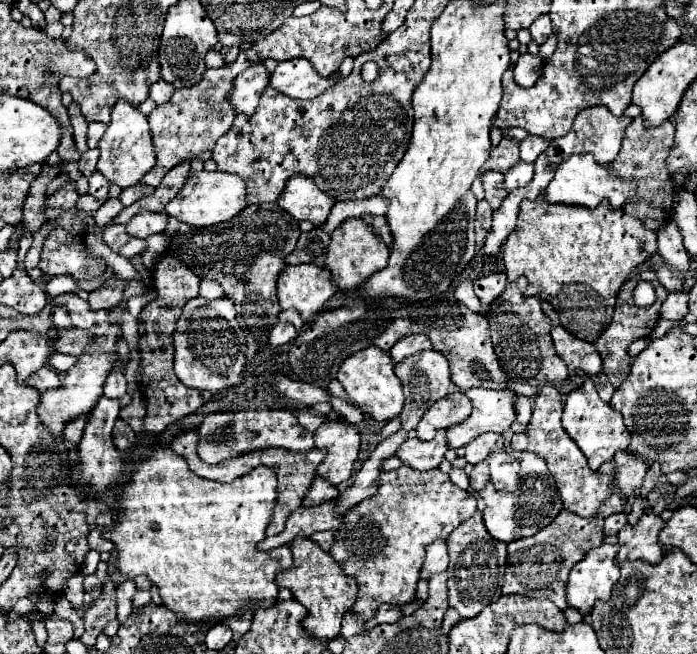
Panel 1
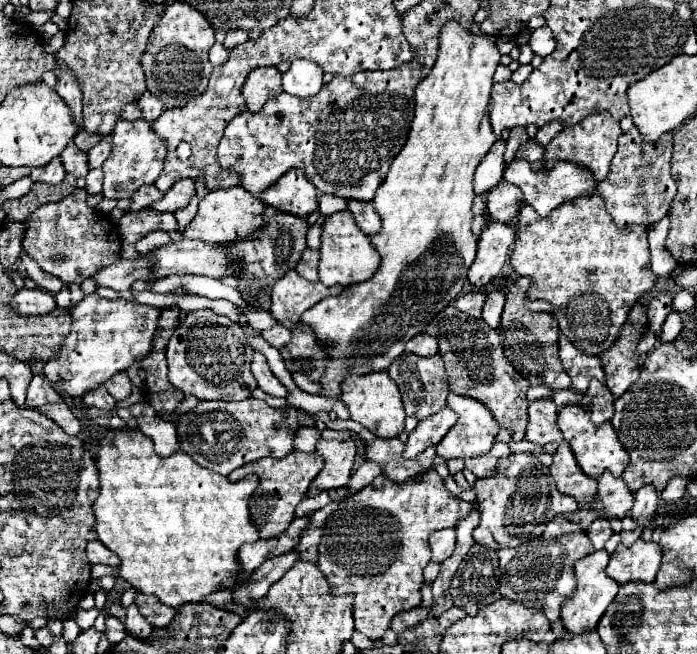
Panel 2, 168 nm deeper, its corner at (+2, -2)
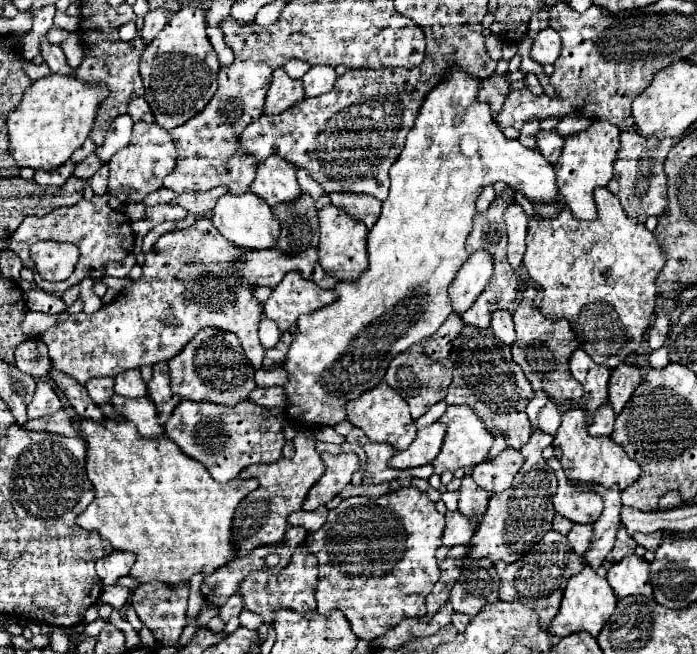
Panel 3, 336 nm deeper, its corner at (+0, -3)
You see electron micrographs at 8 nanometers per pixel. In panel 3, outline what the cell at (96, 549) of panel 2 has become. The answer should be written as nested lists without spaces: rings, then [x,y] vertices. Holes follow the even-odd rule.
[[[112,552],[110,556],[104,556],[102,560],[98,560],[96,570],[98,576],[104,584],[116,584],[122,576],[130,574],[130,568],[134,564],[136,556],[132,552]]]

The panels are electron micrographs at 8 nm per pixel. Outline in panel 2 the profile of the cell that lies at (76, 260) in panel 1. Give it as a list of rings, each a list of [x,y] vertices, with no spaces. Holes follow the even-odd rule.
[[[76,189],[58,203],[38,207],[26,221],[24,251],[40,265],[42,271],[62,279],[64,283],[82,283],[96,271],[120,259],[120,235],[102,211],[86,205],[86,189]]]

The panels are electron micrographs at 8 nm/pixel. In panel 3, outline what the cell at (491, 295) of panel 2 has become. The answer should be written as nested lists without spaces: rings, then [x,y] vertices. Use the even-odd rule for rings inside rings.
[[[508,310],[494,312],[494,316],[492,316],[492,330],[494,330],[496,338],[500,338],[506,346],[514,344],[514,340],[516,340],[514,322],[512,322],[512,314]]]

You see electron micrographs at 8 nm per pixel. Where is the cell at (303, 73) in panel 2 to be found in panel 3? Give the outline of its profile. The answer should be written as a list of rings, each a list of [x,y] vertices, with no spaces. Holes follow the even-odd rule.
[[[312,66],[302,78],[306,96],[322,96],[322,94],[330,92],[336,78],[338,76],[332,66]]]

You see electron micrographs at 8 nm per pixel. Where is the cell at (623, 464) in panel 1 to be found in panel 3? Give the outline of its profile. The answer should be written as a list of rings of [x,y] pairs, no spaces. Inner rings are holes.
[[[574,484],[580,488],[592,488],[596,490],[602,498],[604,498],[604,512],[598,518],[598,522],[594,522],[594,532],[590,538],[590,548],[584,554],[584,562],[598,570],[598,566],[604,562],[606,554],[612,550],[614,540],[616,540],[616,532],[620,528],[620,490],[618,488],[602,488],[602,486],[586,486],[586,484]]]

